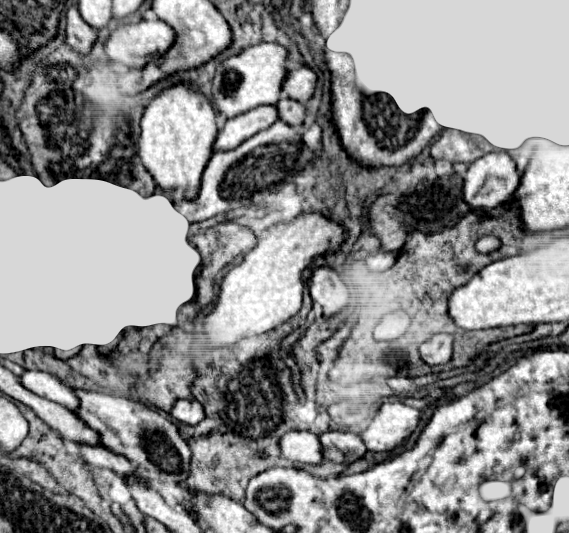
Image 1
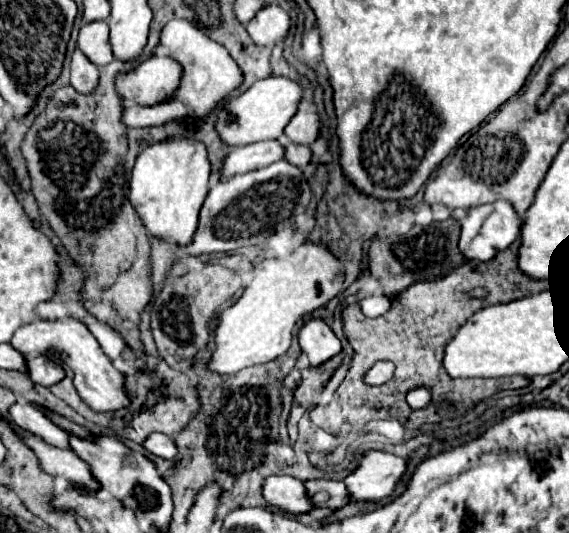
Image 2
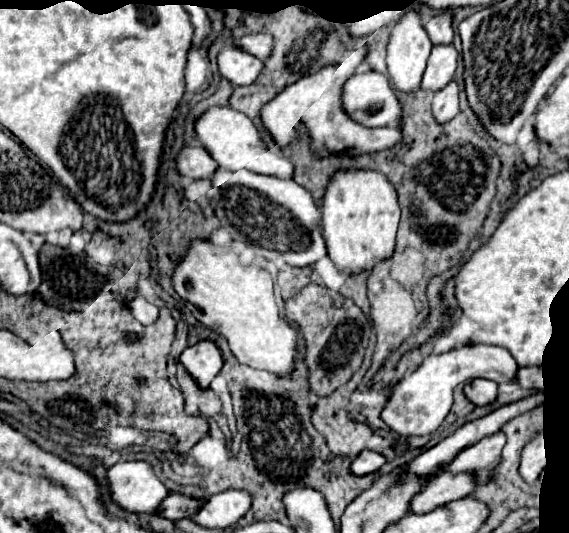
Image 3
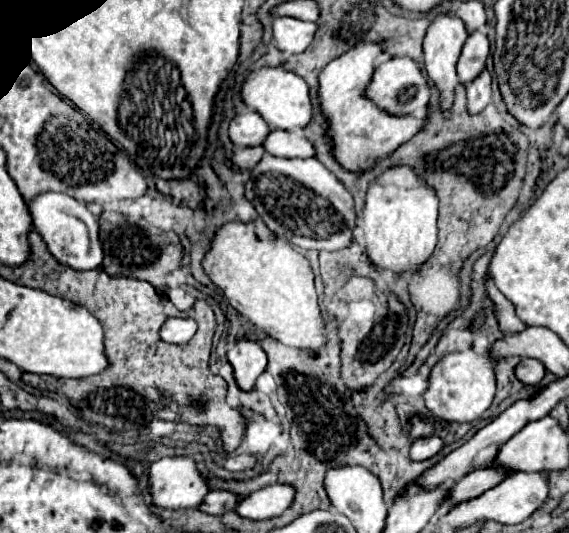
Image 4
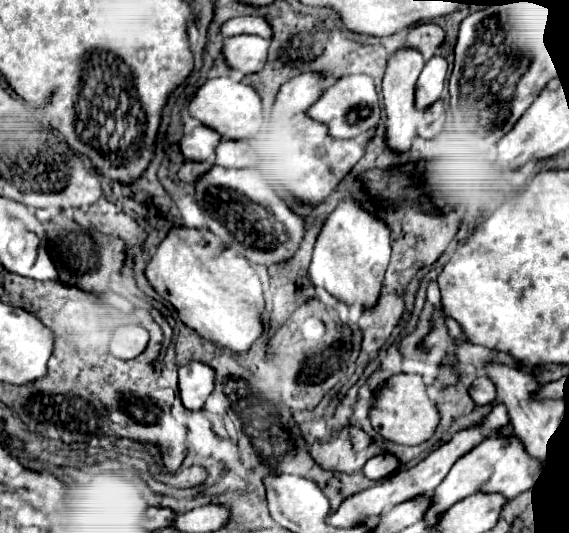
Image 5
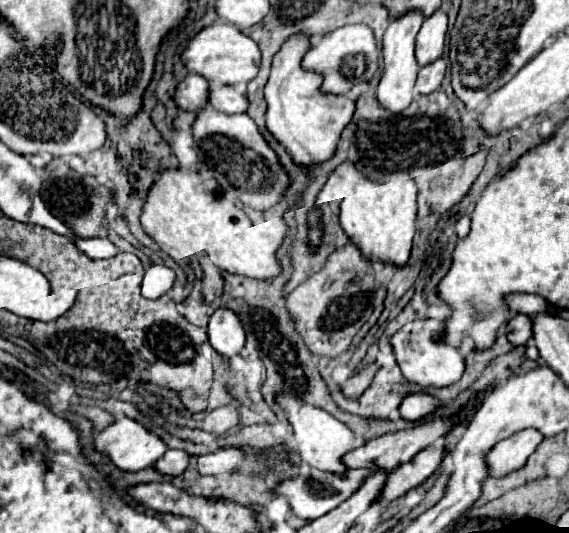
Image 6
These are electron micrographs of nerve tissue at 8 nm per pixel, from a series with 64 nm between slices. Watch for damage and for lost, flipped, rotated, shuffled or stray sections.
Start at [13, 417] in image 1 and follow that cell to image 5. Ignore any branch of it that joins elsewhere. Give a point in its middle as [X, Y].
[537, 424]

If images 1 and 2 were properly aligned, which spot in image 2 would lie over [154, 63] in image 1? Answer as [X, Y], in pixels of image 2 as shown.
[153, 96]

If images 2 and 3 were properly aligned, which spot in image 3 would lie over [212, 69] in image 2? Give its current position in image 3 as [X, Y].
[297, 107]

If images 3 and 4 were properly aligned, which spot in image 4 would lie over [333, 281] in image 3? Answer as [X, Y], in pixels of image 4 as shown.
[376, 266]

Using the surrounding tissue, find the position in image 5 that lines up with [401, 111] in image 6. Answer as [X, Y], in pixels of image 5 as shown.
[399, 161]

